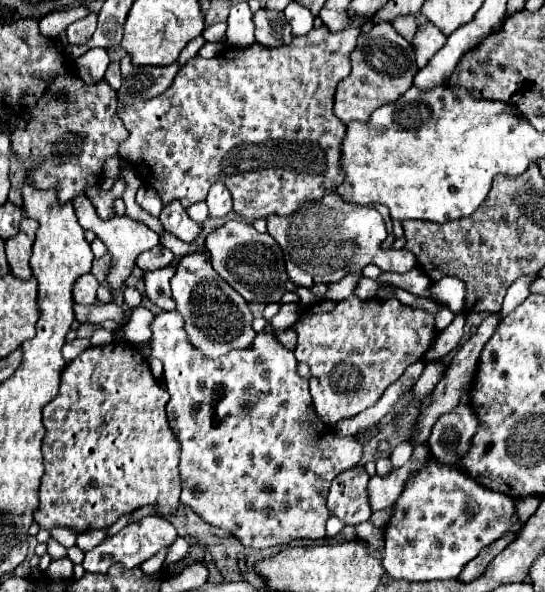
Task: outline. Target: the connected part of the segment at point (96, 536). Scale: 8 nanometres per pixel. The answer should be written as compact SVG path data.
M86 531L86 533L80 533L78 539L76 539L76 547L80 547L84 553L94 549L100 541L104 541L106 537L106 531Z

